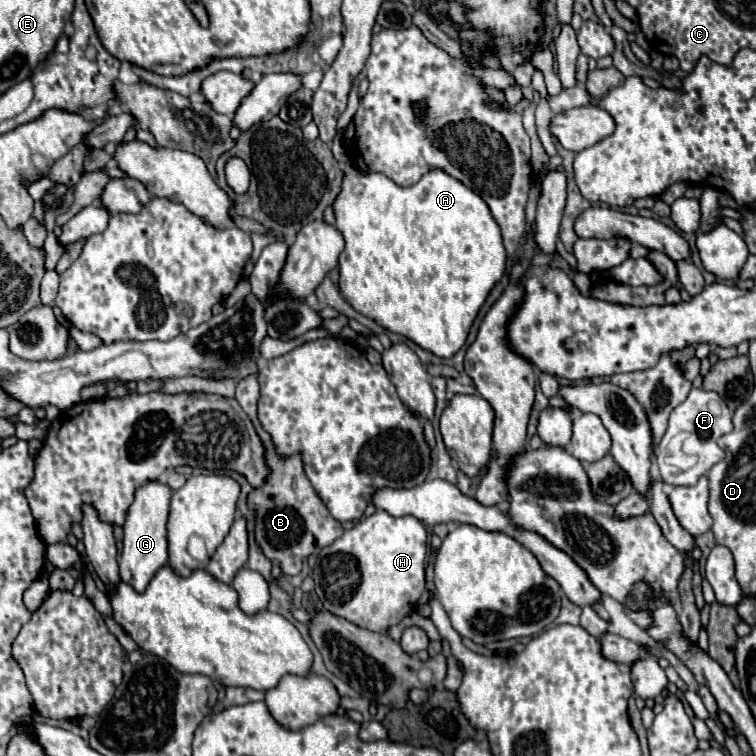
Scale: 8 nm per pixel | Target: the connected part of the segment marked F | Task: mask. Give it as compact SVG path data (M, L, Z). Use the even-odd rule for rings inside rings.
M692 389L684 403L680 403L668 419L668 429L656 447L658 475L668 485L696 485L696 481L706 475L712 465L724 459L724 451L718 447L718 437L732 431L732 413L712 391Z

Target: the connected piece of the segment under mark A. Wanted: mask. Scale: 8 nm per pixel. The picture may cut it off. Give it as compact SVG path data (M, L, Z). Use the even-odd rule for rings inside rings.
M346 163L344 165L344 179L342 179L342 189L338 193L338 197L334 199L332 203L334 207L334 217L336 217L336 223L334 227L342 233L344 237L344 251L340 253L340 259L338 259L338 267L340 267L340 281L338 281L338 289L342 293L342 297L358 311L362 313L364 317L376 321L380 327L392 331L392 333L398 333L398 335L404 335L406 339L414 341L418 347L434 353L436 357L452 357L464 343L466 343L466 337L468 337L468 331L482 307L482 303L486 301L490 289L502 279L504 271L506 271L506 249L504 249L504 243L502 243L502 235L500 235L500 227L498 223L494 221L488 205L472 191L468 189L466 185L462 185L460 181L456 181L454 177L446 175L444 171L440 169L432 169L428 173L422 175L422 179L412 185L412 187L400 187L396 185L394 181L390 181L388 177L384 177L382 173L362 173L358 171L354 165Z

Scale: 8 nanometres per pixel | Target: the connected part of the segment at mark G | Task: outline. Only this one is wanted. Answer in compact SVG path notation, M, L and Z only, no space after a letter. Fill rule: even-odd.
M148 483L136 491L136 499L128 509L128 517L124 523L124 549L120 557L120 577L126 585L130 585L136 593L144 593L150 579L168 563L168 537L166 537L166 521L170 509L172 491L162 483Z

